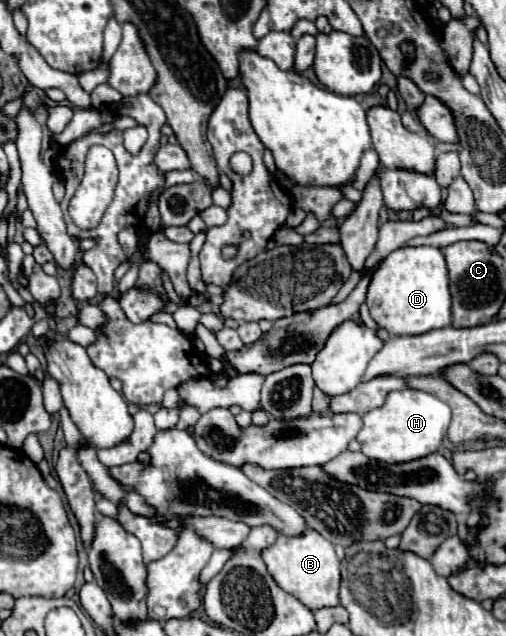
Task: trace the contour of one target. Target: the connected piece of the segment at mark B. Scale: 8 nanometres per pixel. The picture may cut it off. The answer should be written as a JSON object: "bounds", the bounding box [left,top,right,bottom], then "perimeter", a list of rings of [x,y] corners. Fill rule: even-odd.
{"bounds":[264,531,340,611],"perimeter":[[[306,531],[302,537],[284,537],[280,535],[274,545],[264,549],[264,563],[274,577],[274,581],[298,601],[302,601],[310,611],[324,607],[340,605],[338,587],[340,587],[340,559],[336,557],[334,545],[324,539],[318,531]]]}

